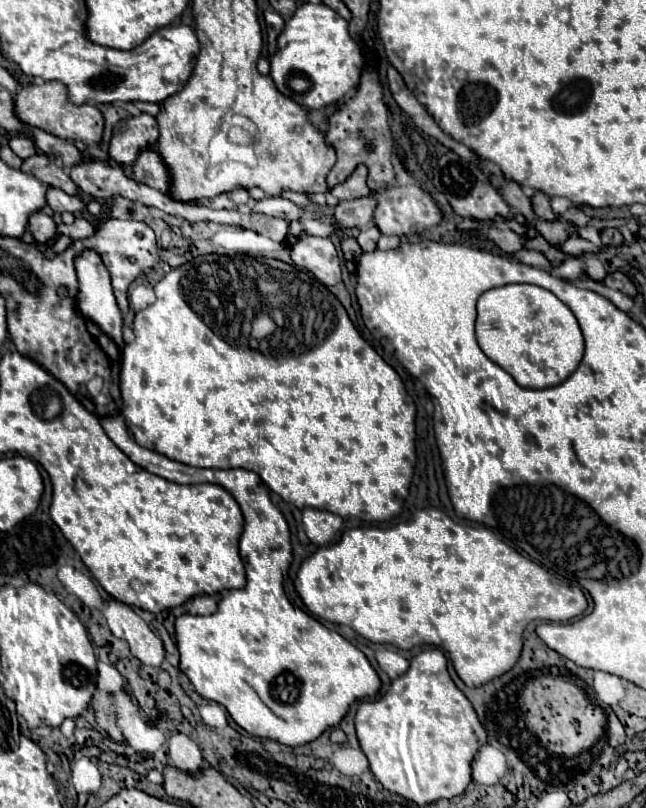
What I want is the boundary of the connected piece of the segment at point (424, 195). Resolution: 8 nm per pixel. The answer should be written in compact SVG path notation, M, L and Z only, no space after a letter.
M391 185L373 193L377 199L377 207L373 213L375 225L383 235L413 235L419 233L427 225L437 225L441 221L441 209L431 199L427 191L417 185Z

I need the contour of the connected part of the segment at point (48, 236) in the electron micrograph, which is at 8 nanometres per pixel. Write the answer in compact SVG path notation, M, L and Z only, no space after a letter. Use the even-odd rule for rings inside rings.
M37 211L37 213L33 213L29 217L29 231L31 231L31 235L33 235L33 239L37 243L53 241L53 237L55 237L55 221L49 215Z

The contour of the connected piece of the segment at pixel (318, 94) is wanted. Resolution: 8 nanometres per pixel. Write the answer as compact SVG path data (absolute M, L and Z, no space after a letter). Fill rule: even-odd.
M303 3L277 37L277 53L271 59L271 77L285 97L307 109L321 109L341 99L359 83L365 53L347 31L347 21L327 5Z

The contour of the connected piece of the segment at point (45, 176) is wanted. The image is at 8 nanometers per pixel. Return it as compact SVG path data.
M37 153L29 159L25 159L21 165L21 171L37 177L45 185L59 187L69 195L77 193L77 185L71 181L71 177L61 167L57 167L45 153Z

